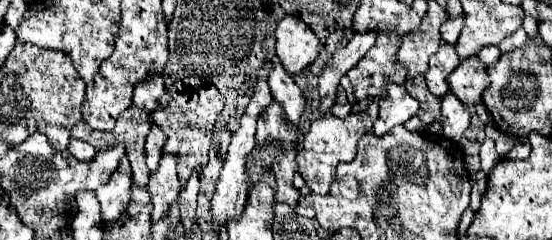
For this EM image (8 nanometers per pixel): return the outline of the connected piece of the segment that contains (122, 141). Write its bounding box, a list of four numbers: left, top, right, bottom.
[70,108,150,186]

